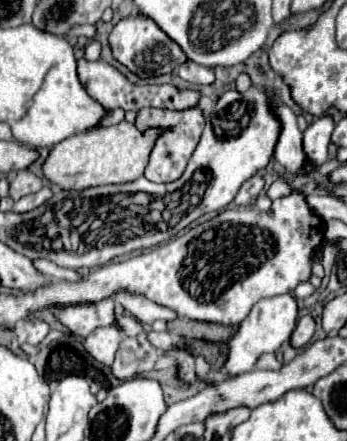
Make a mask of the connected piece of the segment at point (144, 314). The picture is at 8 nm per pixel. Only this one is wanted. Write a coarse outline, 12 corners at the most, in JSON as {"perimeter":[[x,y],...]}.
{"perimeter":[[114,294],[142,324],[154,320],[174,320],[176,312],[158,306],[144,296]]}

